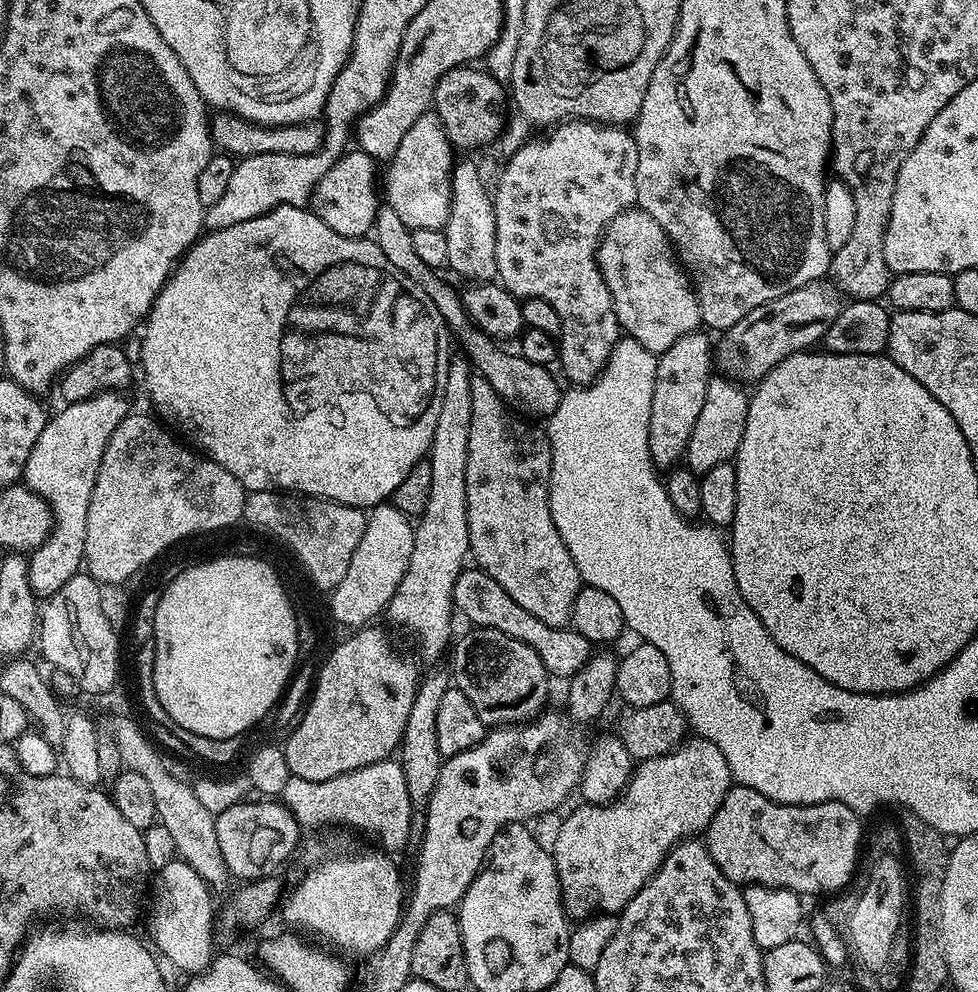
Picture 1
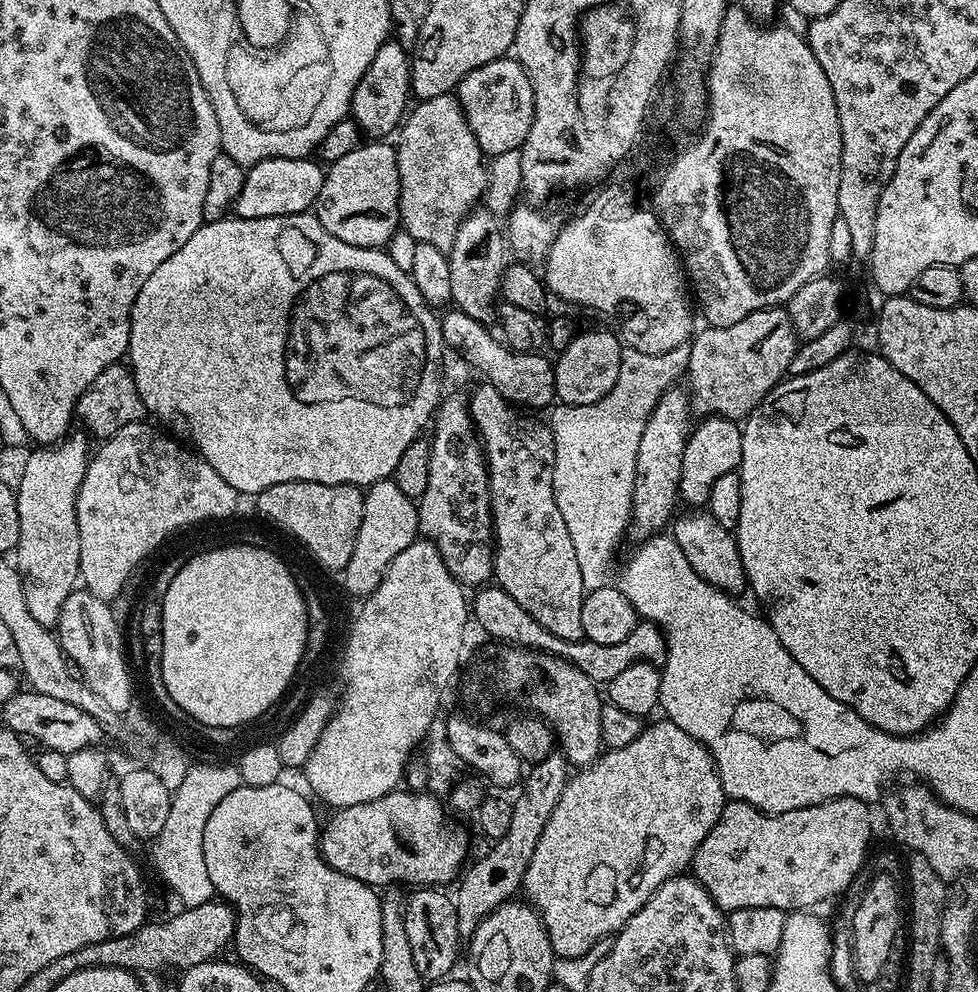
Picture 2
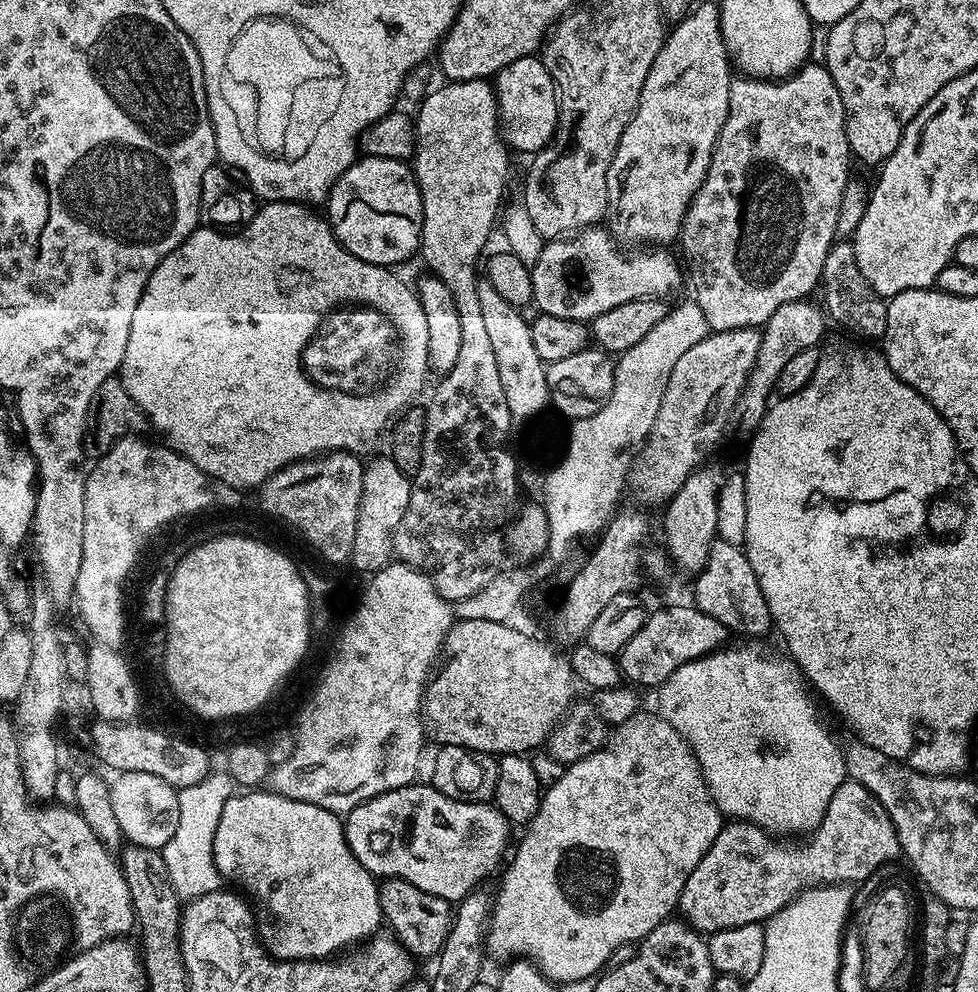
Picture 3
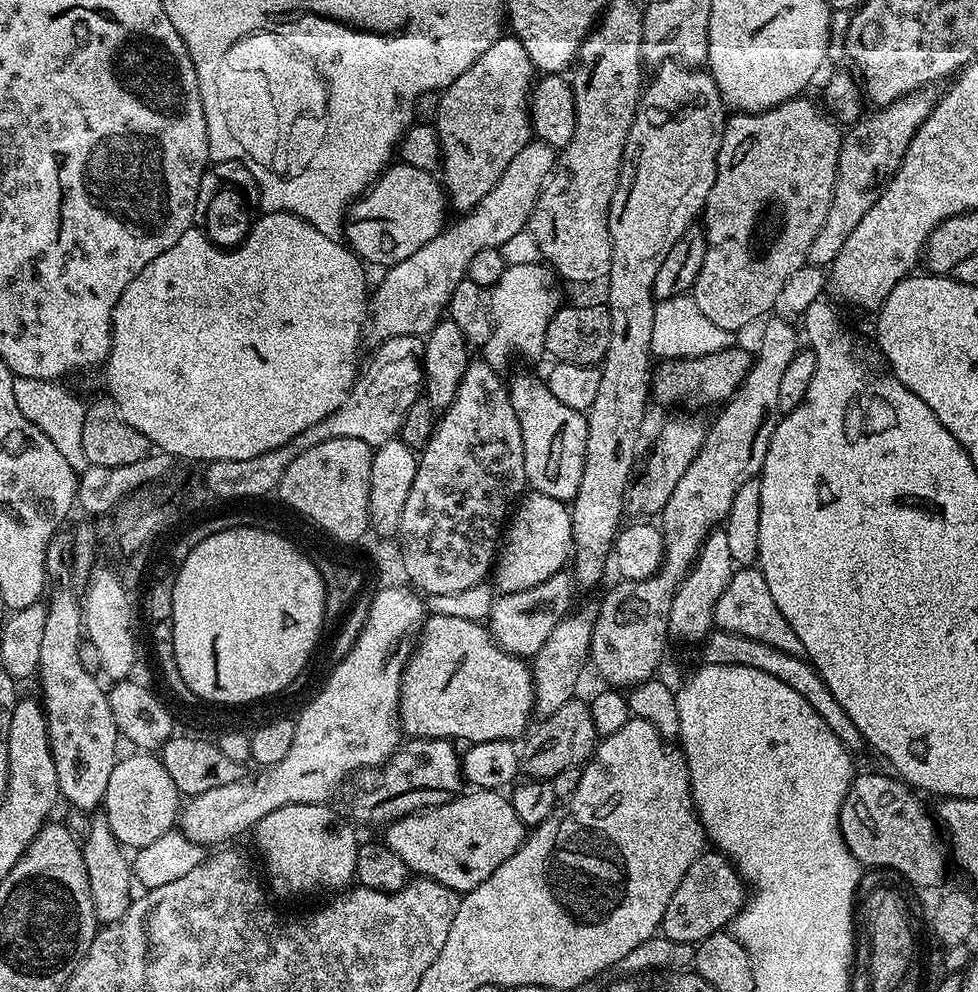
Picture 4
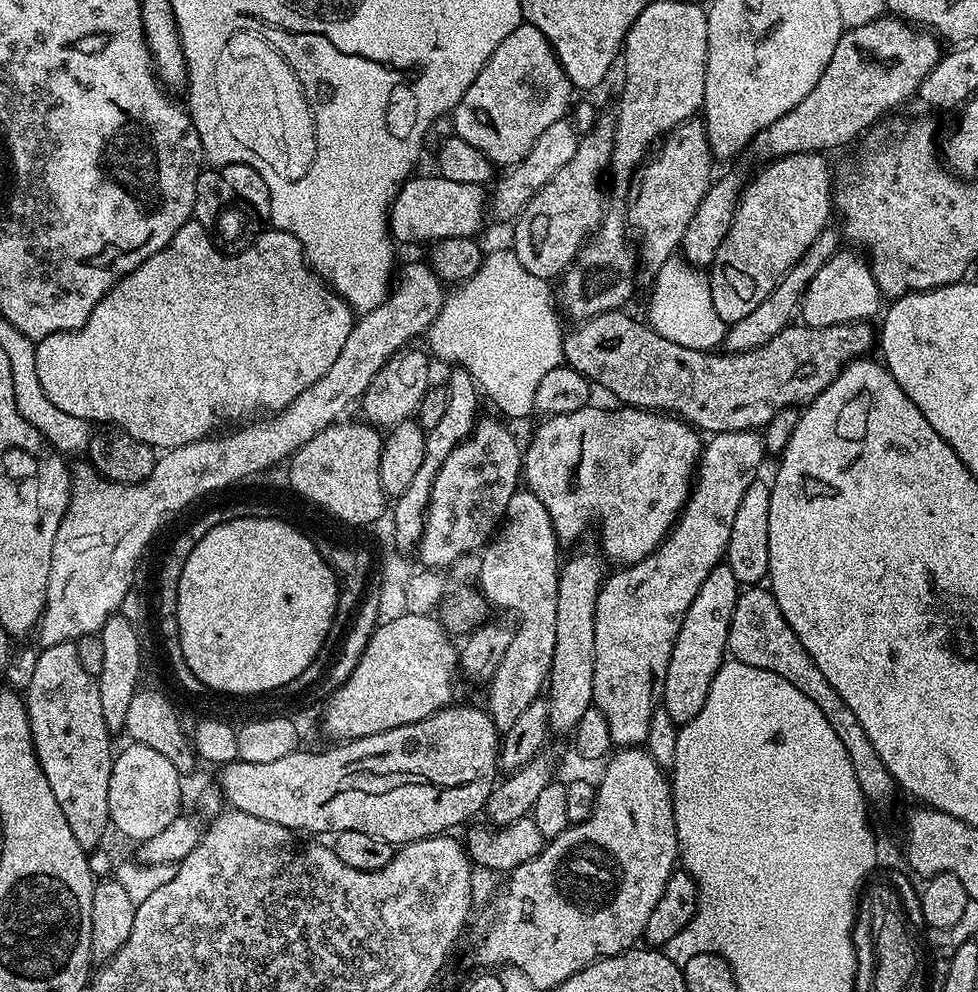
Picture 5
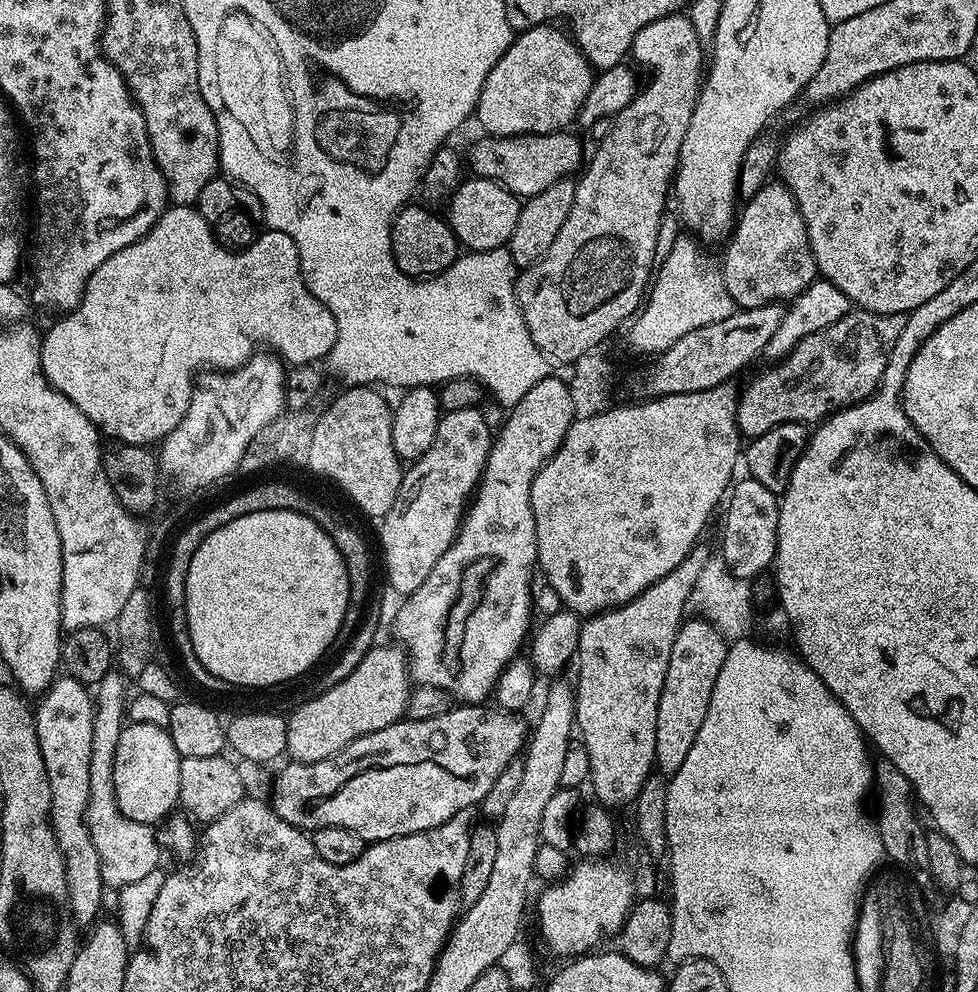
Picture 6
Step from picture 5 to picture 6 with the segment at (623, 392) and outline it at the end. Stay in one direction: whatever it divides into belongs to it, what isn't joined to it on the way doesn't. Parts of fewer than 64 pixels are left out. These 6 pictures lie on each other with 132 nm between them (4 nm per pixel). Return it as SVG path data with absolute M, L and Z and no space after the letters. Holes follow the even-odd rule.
M849 310L842 318L838 318L838 322L802 338L802 342L794 346L789 356L773 363L769 372L758 373L745 388L739 389L736 425L740 428L741 437L751 438L758 434L766 434L766 430L774 430L774 426L782 422L798 422L812 426L827 420L832 413L839 412L842 408L861 404L880 387L880 381L888 368L888 359L894 350L894 342L898 342L898 334L902 334L905 327L906 316L903 312L878 314Z

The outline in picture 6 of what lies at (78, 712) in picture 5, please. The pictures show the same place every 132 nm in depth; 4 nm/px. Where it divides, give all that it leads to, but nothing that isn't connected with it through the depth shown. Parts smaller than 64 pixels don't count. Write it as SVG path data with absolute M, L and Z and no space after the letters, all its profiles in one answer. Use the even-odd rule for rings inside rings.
M67 674L57 675L52 685L39 697L40 705L34 708L36 717L36 733L42 750L42 762L46 766L46 774L50 778L50 798L52 799L52 829L58 842L58 850L62 850L62 858L66 866L66 886L68 887L68 907L72 909L72 919L80 926L91 926L97 923L101 915L100 903L105 886L100 873L100 855L94 847L94 838L86 822L86 806L90 802L90 742L94 738L94 696L80 681Z

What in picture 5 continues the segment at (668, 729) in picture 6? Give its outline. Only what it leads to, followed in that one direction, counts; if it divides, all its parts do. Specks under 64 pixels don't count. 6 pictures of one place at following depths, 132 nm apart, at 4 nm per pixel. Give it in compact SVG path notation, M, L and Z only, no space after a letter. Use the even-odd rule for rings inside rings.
M726 562L718 563L710 574L706 574L706 582L702 582L698 594L694 594L694 602L690 602L690 610L686 610L686 618L682 618L682 626L672 644L662 697L662 707L670 718L674 718L677 726L689 724L698 710L706 706L710 682L714 682L714 674L718 674L726 659L728 627L741 591L742 586L734 578L734 570L730 570Z

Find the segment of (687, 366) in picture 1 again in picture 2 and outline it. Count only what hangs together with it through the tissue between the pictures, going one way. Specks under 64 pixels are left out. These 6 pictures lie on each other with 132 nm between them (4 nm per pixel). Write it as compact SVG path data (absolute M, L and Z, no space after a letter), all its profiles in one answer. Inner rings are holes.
M673 386L667 388L660 396L655 410L646 422L646 430L642 430L634 470L630 521L630 536L633 536L636 542L643 542L649 536L663 533L677 511L676 504L678 505L680 500L680 479L682 478L682 450L686 450L688 433L693 420L693 410L687 391L683 387Z

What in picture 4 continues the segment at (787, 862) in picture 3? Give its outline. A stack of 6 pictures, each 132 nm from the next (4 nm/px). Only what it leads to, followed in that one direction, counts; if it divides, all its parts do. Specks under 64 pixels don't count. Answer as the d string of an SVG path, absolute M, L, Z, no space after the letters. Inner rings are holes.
M864 772L853 779L840 811L842 838L865 869L889 868L920 888L932 888L944 880L945 841L921 797L903 780L887 775ZM705 850L694 866L686 870L678 890L670 897L670 906L666 906L666 914L660 923L663 939L695 946L715 932L725 931L743 910L745 899L746 885L731 860L715 850Z

